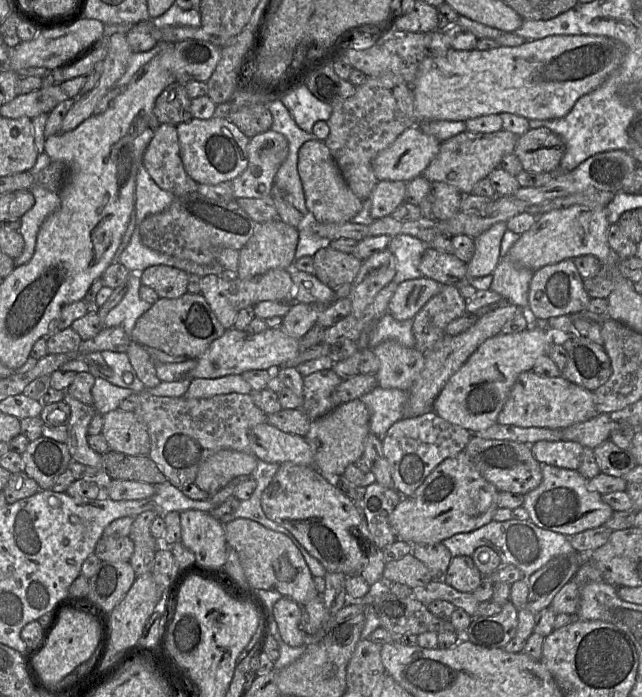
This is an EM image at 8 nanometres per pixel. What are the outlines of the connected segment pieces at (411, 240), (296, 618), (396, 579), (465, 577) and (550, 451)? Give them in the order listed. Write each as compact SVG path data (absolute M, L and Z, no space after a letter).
M410 235L391 237L388 249L395 256L396 273L394 276L397 286L405 281L422 277L419 263L428 244Z
M283 596L273 607L274 619L281 639L291 647L307 643L307 635L301 628L302 607Z
M412 553L403 558L385 563L383 580L388 583L401 583L416 589L432 581L433 575L427 566Z
M456 556L452 557L442 580L460 592L473 593L482 578L471 556Z
M537 441L530 445L531 452L540 464L569 470L578 470L584 447L573 441Z

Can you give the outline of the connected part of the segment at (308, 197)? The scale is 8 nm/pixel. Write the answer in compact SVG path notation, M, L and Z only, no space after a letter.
M308 140L300 147L297 170L303 187L306 207L316 222L347 222L362 209L363 201L345 182L324 141Z

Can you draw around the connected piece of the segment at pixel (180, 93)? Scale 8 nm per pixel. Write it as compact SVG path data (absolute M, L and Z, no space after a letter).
M174 82L167 86L157 97L154 114L160 123L177 126L193 118L190 111L191 99L185 90L184 84Z

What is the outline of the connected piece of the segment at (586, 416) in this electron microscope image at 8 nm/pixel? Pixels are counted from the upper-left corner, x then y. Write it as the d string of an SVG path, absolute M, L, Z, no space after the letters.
M531 370L518 376L498 414L497 423L523 428L564 429L588 421L598 414L594 403L594 392L568 381L562 375L543 377Z

